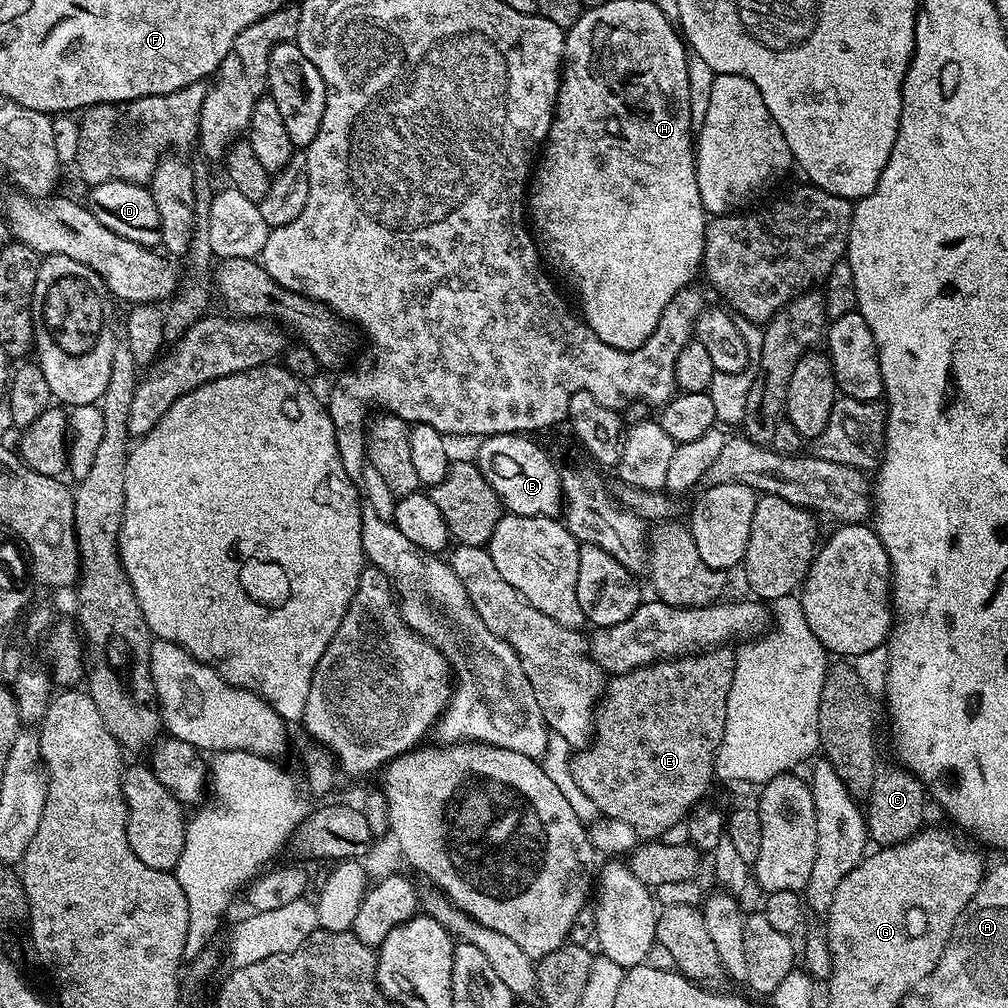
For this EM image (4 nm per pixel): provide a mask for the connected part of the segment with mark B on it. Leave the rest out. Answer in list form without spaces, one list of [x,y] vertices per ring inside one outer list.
[[[498,434],[485,436],[479,441],[480,449],[474,462],[480,467],[482,478],[490,482],[494,494],[498,494],[501,505],[513,516],[559,517],[564,503],[560,485],[561,469],[548,457],[544,448],[535,444],[528,434]]]

